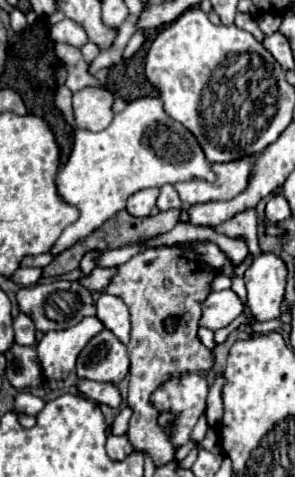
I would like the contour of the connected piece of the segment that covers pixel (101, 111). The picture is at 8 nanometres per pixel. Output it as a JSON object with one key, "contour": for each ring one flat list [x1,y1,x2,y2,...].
{"contour":[[85,87,77,93,73,93,73,115,75,115,75,125,79,129,89,129,89,131,103,131,111,119,113,119,113,93,107,91,105,87,95,89,95,87]]}

